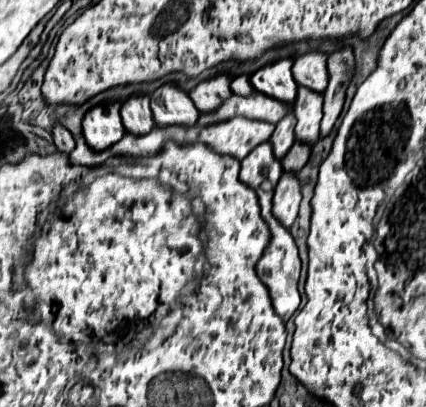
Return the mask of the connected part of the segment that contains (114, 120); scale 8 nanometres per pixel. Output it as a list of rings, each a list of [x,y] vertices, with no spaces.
[[[102,105],[94,107],[84,117],[84,141],[92,151],[104,151],[118,143],[126,129],[120,119],[120,105]]]

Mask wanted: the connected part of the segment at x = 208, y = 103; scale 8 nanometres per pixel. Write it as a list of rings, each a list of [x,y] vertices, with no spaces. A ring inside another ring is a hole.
[[[218,75],[210,81],[204,81],[200,83],[192,93],[190,93],[190,99],[194,101],[196,109],[200,113],[210,113],[210,111],[216,111],[222,101],[226,101],[232,91],[230,91],[230,75]]]

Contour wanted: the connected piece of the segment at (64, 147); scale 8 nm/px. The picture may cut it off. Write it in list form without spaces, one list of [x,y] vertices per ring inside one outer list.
[[[60,125],[54,127],[52,137],[54,137],[54,145],[56,145],[56,149],[62,151],[62,153],[70,153],[70,151],[76,147],[74,137],[72,137],[68,131],[64,131]]]

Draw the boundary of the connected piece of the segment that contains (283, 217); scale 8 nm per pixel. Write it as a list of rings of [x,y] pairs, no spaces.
[[[282,175],[278,185],[274,187],[272,213],[286,229],[290,229],[294,219],[298,217],[298,205],[300,205],[298,191],[300,191],[300,185],[296,175]]]

